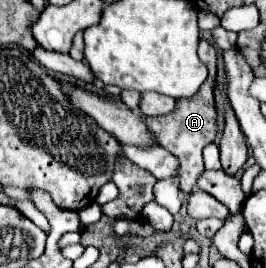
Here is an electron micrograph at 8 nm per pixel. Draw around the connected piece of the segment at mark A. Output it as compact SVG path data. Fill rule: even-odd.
M207 41L199 43L199 57L201 61L207 65L209 69L209 77L207 81L201 85L201 89L197 91L197 95L193 99L179 99L175 103L175 109L169 115L161 115L161 117L147 117L147 127L151 129L155 141L165 147L167 151L175 153L175 157L179 159L179 181L181 181L181 191L183 193L191 193L197 187L197 177L203 173L203 147L215 141L217 135L217 111L215 111L215 77L217 77L217 53L213 49L213 45L209 45Z

